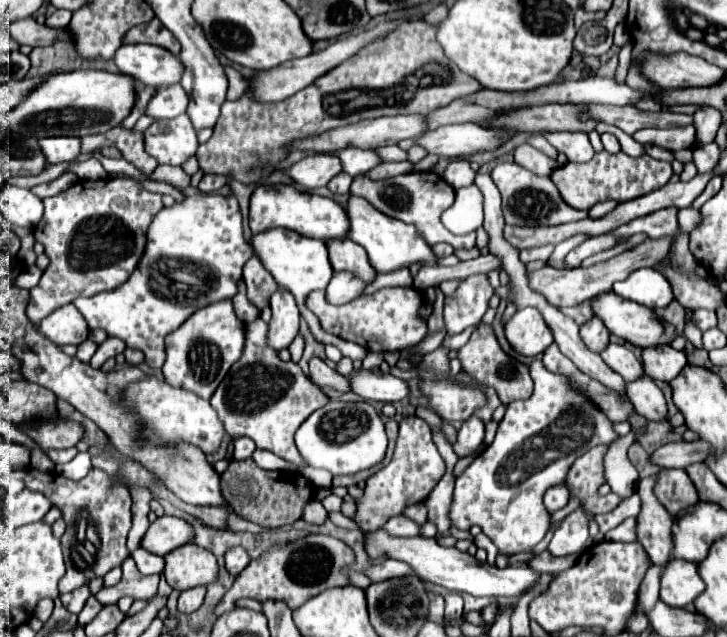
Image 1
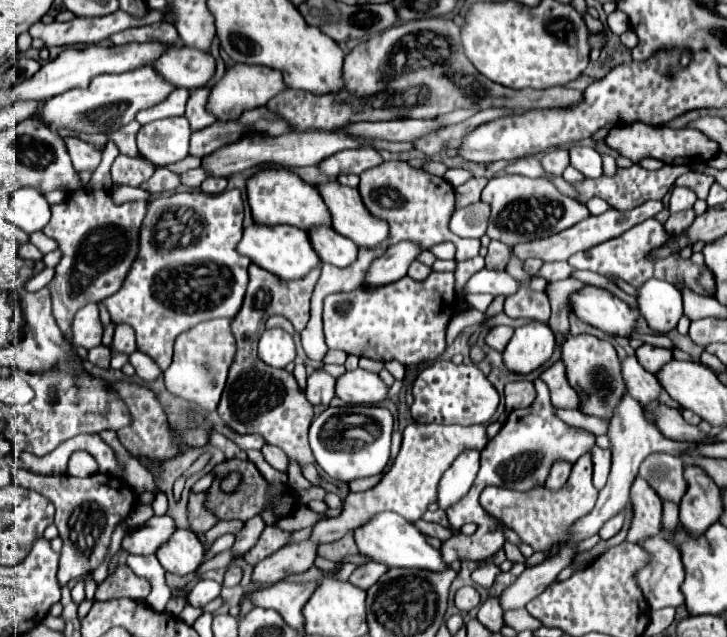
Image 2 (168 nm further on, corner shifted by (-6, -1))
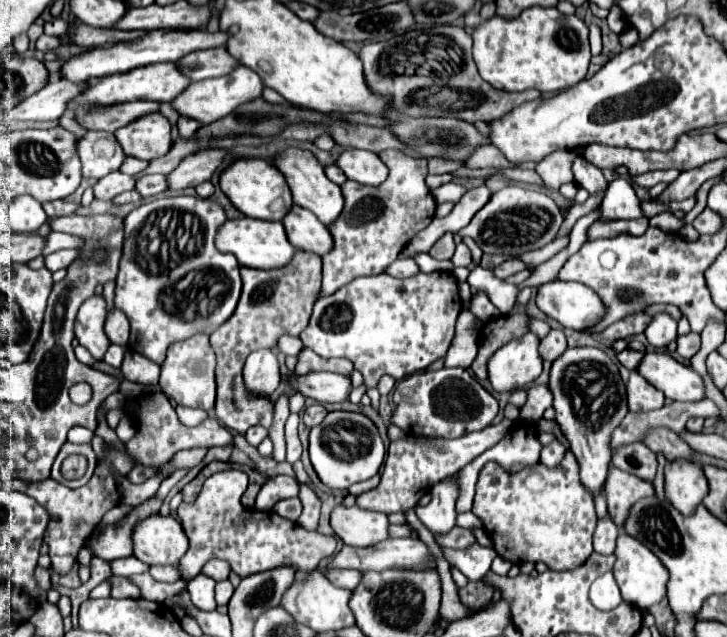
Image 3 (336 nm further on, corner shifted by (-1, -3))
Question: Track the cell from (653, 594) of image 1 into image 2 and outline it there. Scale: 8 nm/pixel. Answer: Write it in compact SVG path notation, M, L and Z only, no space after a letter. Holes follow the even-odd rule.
M666 500L663 502L662 523L664 529L674 533L679 525L679 506L677 504Z

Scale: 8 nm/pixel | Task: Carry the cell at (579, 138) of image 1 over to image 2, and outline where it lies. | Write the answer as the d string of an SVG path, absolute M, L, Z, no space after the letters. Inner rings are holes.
M580 145L572 147L570 163L590 179L598 179L602 175L602 157L596 153L594 147L580 147Z

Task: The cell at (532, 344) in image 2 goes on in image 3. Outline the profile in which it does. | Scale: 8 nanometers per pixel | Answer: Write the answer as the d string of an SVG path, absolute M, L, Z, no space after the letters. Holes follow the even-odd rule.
M525 333L509 341L489 359L489 381L495 391L513 391L533 383L543 369L539 355L539 337Z

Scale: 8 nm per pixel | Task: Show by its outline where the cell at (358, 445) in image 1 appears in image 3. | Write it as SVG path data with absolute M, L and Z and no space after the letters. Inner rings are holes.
M331 411L319 425L311 427L309 455L313 469L327 487L347 489L357 481L371 479L379 471L385 457L385 447L379 429L371 419L361 413Z

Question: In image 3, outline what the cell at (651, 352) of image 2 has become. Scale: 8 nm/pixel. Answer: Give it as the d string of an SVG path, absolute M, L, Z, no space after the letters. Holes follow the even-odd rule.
M625 349L625 351L617 353L617 359L621 361L621 365L625 365L631 371L641 365L643 357L645 357L645 351L633 351L633 349Z

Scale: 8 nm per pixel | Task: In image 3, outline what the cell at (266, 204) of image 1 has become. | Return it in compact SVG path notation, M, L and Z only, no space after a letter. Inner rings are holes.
M239 159L233 165L229 165L221 173L219 181L223 193L231 199L231 203L247 217L251 219L265 219L265 221L281 221L293 207L293 195L291 189L283 177L283 173L263 161L263 159Z

